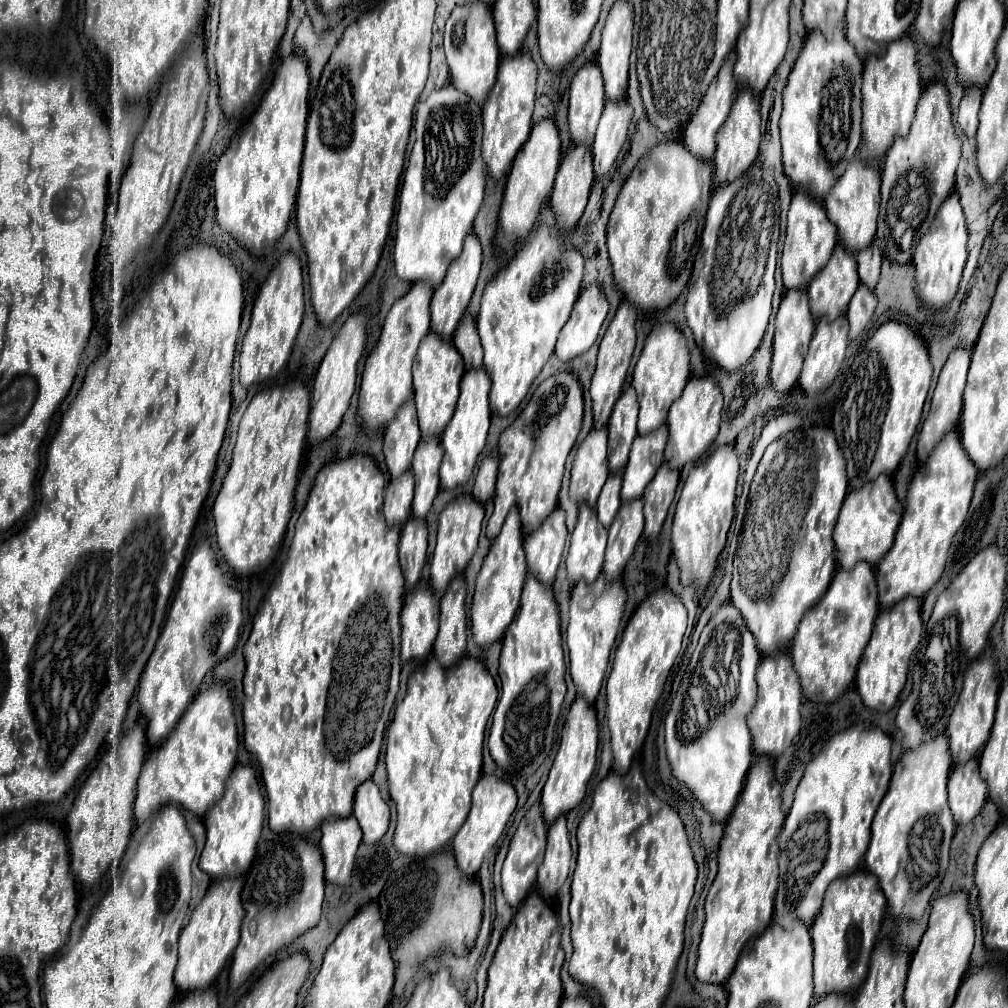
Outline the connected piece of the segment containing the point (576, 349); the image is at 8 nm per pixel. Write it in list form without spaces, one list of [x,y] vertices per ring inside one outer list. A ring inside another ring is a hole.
[[[591,284],[581,292],[555,346],[559,360],[567,362],[593,346],[609,310],[605,308],[605,304],[607,300],[599,284]]]

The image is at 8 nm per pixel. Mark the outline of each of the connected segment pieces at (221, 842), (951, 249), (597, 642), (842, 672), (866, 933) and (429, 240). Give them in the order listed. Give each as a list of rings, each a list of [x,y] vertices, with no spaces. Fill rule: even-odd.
[[[249,766],[235,768],[233,778],[229,778],[225,786],[223,798],[215,802],[203,816],[205,830],[207,830],[207,842],[199,862],[203,872],[207,872],[211,878],[223,878],[223,876],[243,874],[251,866],[251,860],[255,856],[255,848],[261,836],[263,806],[265,806],[265,800],[259,790],[255,770]]]
[[[953,192],[939,206],[935,220],[931,222],[929,230],[921,236],[921,240],[915,248],[915,254],[913,254],[919,298],[927,306],[945,308],[957,292],[965,260],[967,260],[967,226],[965,226],[963,208],[959,204],[959,196],[957,196],[957,192]]]
[[[601,574],[593,584],[579,582],[571,592],[569,602],[569,624],[567,624],[567,648],[569,648],[569,672],[577,692],[585,696],[589,704],[595,702],[603,676],[607,672],[609,654],[617,638],[619,622],[625,610],[625,588],[621,578],[607,584],[605,576]]]
[[[855,564],[853,570],[839,570],[825,596],[805,612],[793,638],[791,656],[801,678],[803,694],[815,702],[833,702],[855,678],[863,648],[869,642],[877,616],[877,582],[873,566]]]
[[[857,870],[853,874],[841,876],[829,884],[823,906],[811,926],[813,940],[813,982],[815,998],[821,998],[829,992],[855,992],[867,976],[869,956],[875,944],[875,936],[881,926],[885,912],[885,896],[879,888],[877,878],[871,872]],[[871,892],[871,900],[869,900]]]
[[[453,84],[433,90],[415,112],[415,146],[405,168],[399,194],[397,232],[395,232],[395,272],[405,282],[431,282],[439,286],[447,266],[461,254],[465,236],[471,232],[473,220],[481,208],[485,192],[485,164],[481,160],[481,106],[459,92]]]

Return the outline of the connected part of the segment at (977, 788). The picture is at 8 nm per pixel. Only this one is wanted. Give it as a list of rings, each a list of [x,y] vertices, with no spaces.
[[[971,758],[949,774],[949,808],[957,824],[969,824],[987,800],[987,782],[979,776],[979,760]]]

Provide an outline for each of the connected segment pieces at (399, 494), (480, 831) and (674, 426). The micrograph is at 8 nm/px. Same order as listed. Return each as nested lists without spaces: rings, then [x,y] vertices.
[[[407,470],[403,476],[393,478],[385,490],[383,514],[387,524],[403,526],[403,520],[411,516],[411,500],[413,500],[413,472]]]
[[[481,776],[477,786],[473,788],[473,796],[471,798],[473,798],[471,800],[471,812],[469,812],[465,824],[461,826],[461,830],[457,832],[457,836],[453,840],[457,866],[467,876],[475,876],[477,874],[485,852],[489,848],[493,848],[493,844],[499,840],[499,836],[505,830],[507,820],[511,818],[511,814],[513,814],[513,810],[517,806],[515,788],[509,782],[505,782],[505,780],[497,778],[497,776]]]
[[[689,378],[683,396],[671,404],[667,426],[669,426],[669,440],[665,446],[665,460],[671,464],[671,468],[681,470],[687,462],[697,460],[715,440],[719,432],[719,420],[721,420],[721,408],[723,408],[723,396],[719,390],[719,384],[715,378]]]

